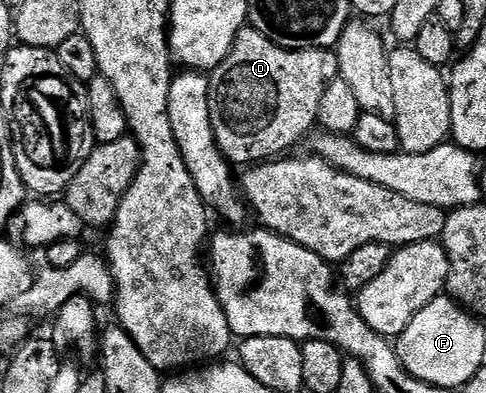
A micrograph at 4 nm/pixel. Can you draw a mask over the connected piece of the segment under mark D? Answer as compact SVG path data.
M242 28L240 34L236 34L236 42L228 58L224 58L210 76L212 126L220 150L234 166L254 166L289 153L286 152L289 148L296 147L306 135L309 137L315 131L320 98L324 98L324 90L328 90L328 86L337 79L338 58L331 49L281 48L256 29Z

